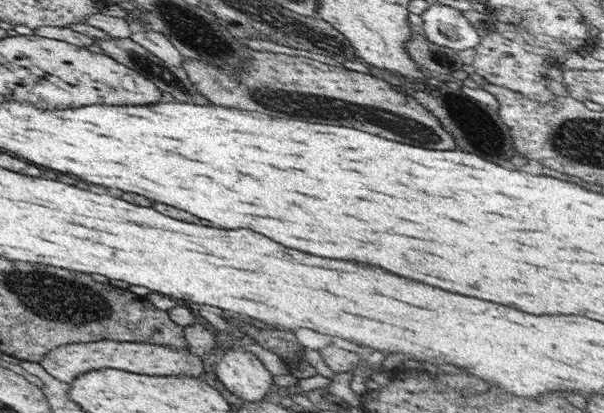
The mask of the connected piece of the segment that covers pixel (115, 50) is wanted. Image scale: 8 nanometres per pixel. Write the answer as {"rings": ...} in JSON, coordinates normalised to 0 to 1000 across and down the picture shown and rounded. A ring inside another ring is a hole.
{"rings":[[[177,92],[177,94],[157,94],[156,109],[161,109],[171,131],[185,138],[194,145],[200,157],[214,162],[237,182],[237,186],[247,189],[260,211],[270,223],[283,225],[293,245],[306,245],[306,249],[329,249],[329,254],[339,254],[346,245],[339,245],[333,228],[326,218],[323,206],[316,203],[308,172],[296,162],[286,162],[280,153],[273,153],[268,143],[263,143],[258,133],[253,133],[248,123],[243,123],[240,114],[230,109],[227,102],[217,97],[217,92]]]}

